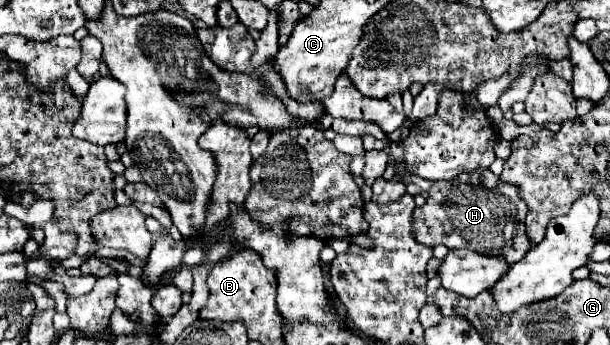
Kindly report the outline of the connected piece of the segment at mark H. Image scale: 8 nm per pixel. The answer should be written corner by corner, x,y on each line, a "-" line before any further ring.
477,168
469,174
459,174
453,182
433,182
427,202
421,208
415,208
411,226
413,226
415,240
421,244
429,244
429,246
445,244
451,250
469,248
489,256
501,254
509,264
515,264
531,248
529,238
525,234
525,214
527,214
527,206
525,202
521,202
515,186
505,186
491,170

